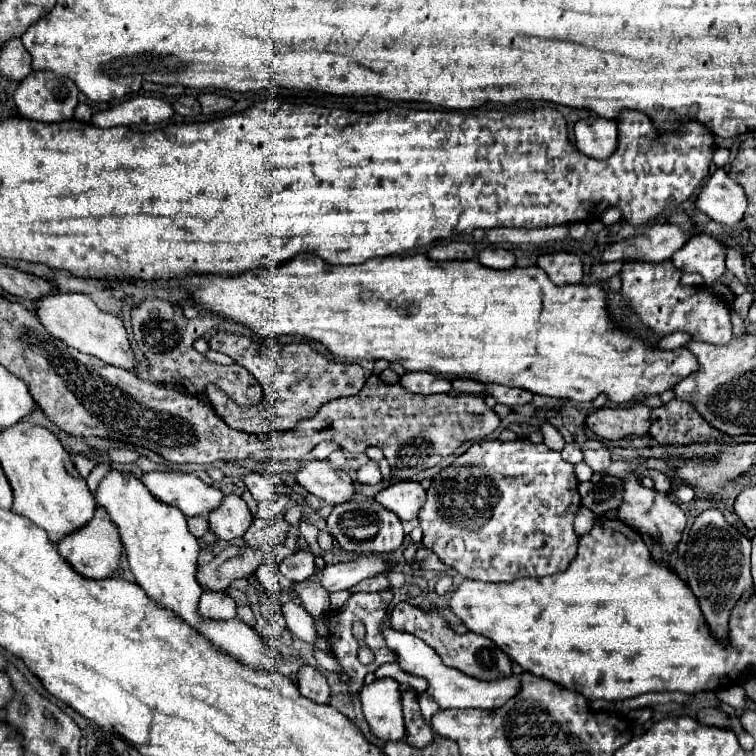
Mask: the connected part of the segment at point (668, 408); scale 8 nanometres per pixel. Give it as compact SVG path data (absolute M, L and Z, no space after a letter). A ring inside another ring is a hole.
M670 401L664 407L652 409L652 439L660 445L690 445L690 443L722 443L724 433L708 427L708 421L688 405L688 401Z

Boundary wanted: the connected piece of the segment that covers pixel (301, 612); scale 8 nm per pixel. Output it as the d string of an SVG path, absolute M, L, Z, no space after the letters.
M286 601L282 605L282 615L288 623L288 629L298 635L302 641L320 647L322 651L330 653L330 645L328 645L328 637L318 637L316 635L316 627L312 623L312 617L306 613L306 609L302 605L296 605L294 601Z

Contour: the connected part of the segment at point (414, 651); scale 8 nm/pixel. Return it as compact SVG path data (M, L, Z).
M386 621L384 625L384 639L388 643L388 647L398 655L398 665L414 675L424 677L430 687L428 693L434 697L434 701L440 705L440 709L460 709L460 707L478 707L478 709L496 709L500 705L504 705L508 699L516 697L516 693L520 693L520 675L512 675L508 679L496 679L496 681L480 681L480 679L472 679L466 673L460 673L452 667L446 667L440 659L440 655L426 645L424 641L420 641L416 635L410 633L400 633L390 629L390 623Z

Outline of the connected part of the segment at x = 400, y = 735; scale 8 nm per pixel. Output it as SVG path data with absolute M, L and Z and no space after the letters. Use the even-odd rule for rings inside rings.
M376 679L370 685L364 685L360 693L364 717L374 737L382 741L400 741L404 739L404 717L400 703L400 685L394 679Z

